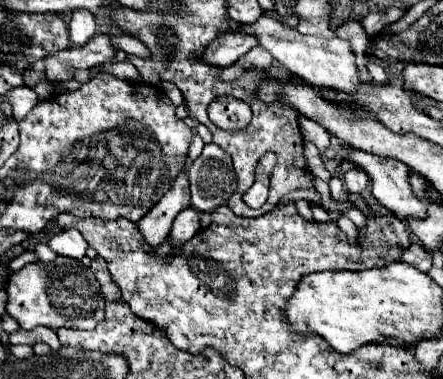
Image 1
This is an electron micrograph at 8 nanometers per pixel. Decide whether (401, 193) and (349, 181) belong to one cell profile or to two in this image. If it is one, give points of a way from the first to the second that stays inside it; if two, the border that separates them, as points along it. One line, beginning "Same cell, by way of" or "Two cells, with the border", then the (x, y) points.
Two cells, with the border (353, 166), (362, 168), (369, 175), (371, 187), (369, 188), (368, 192)

